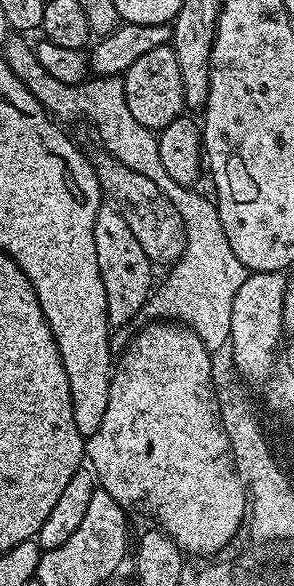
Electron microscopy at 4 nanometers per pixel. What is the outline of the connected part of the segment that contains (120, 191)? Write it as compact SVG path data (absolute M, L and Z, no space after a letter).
M111 155L101 157L94 164L101 190L110 204L123 215L143 253L158 266L167 267L177 262L186 249L186 229L178 209L151 179L131 170L126 164L118 163Z

